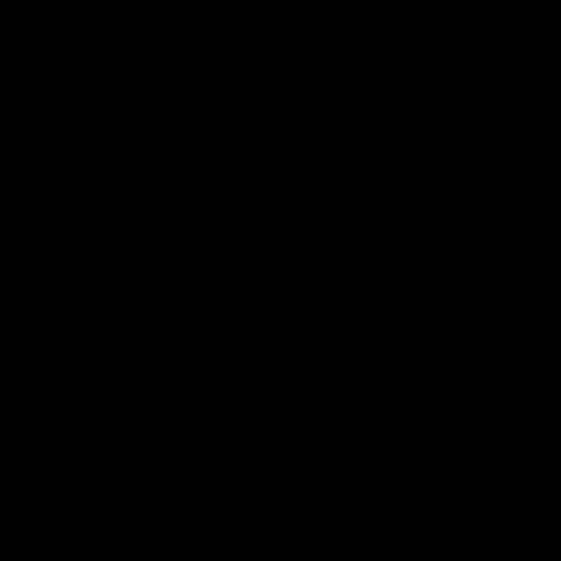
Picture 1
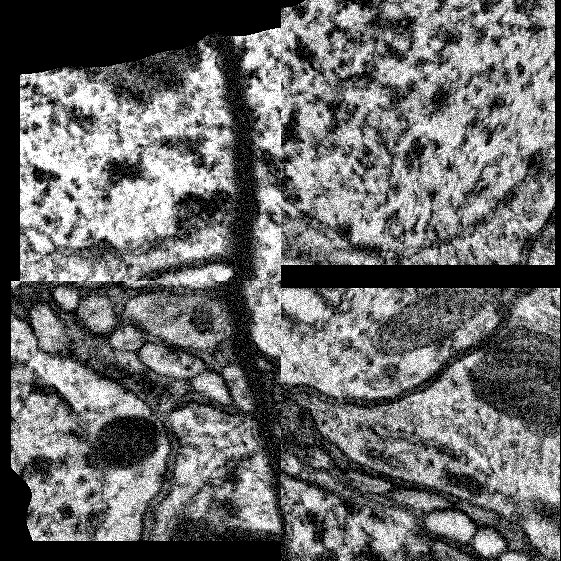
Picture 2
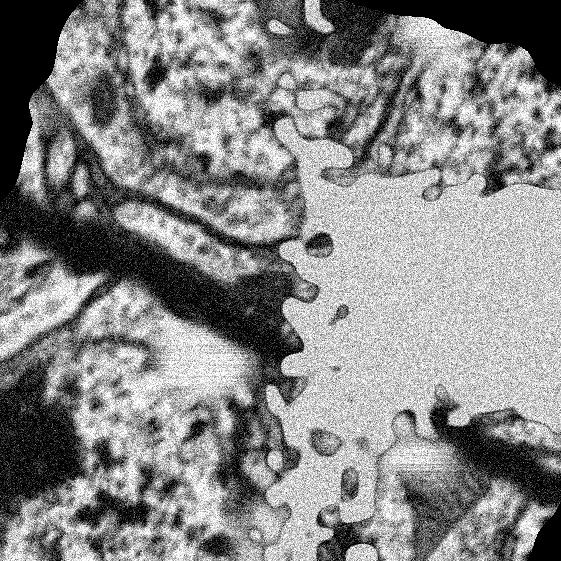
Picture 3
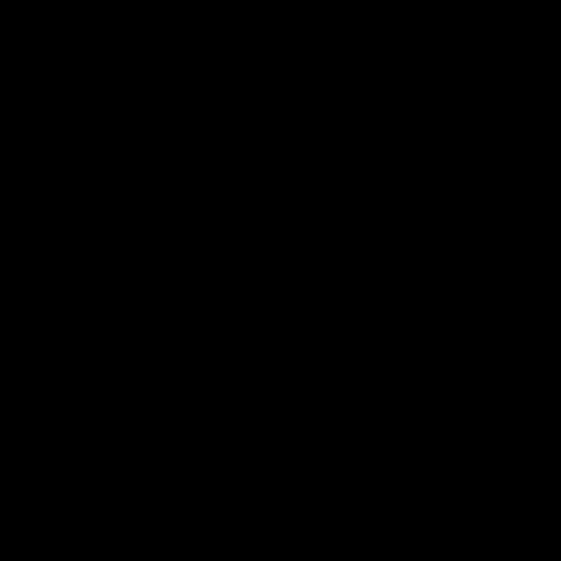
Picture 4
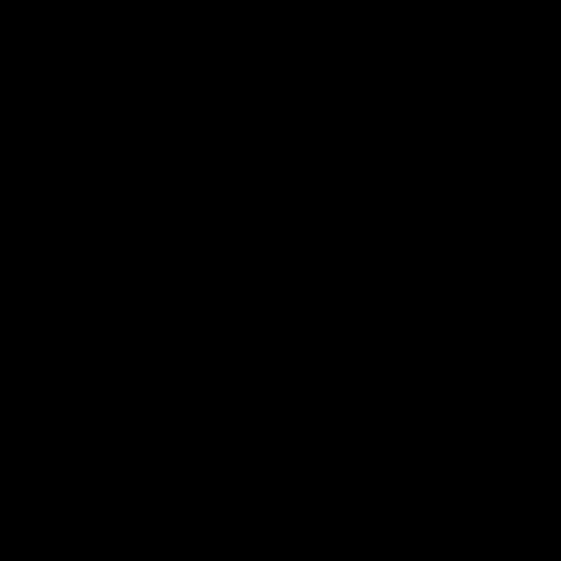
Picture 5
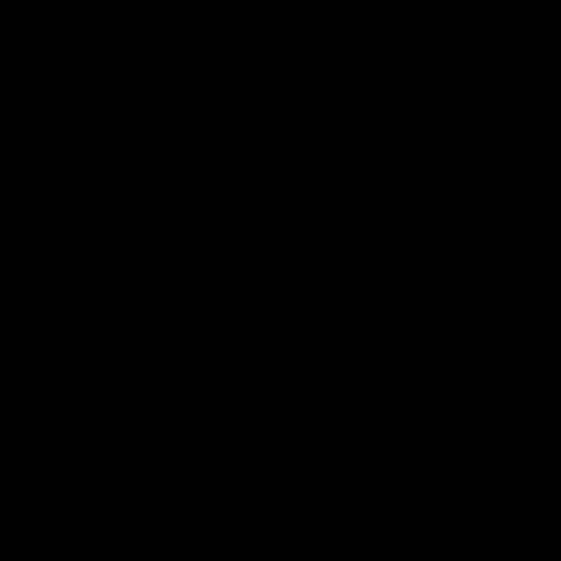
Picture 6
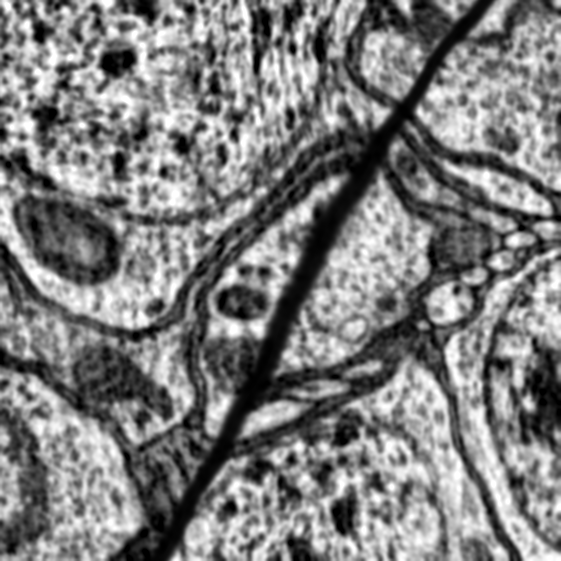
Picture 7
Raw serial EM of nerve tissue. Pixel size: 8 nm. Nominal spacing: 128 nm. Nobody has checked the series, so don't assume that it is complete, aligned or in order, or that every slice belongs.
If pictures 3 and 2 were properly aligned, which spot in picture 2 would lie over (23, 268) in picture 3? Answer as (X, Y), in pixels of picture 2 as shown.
(90, 493)

